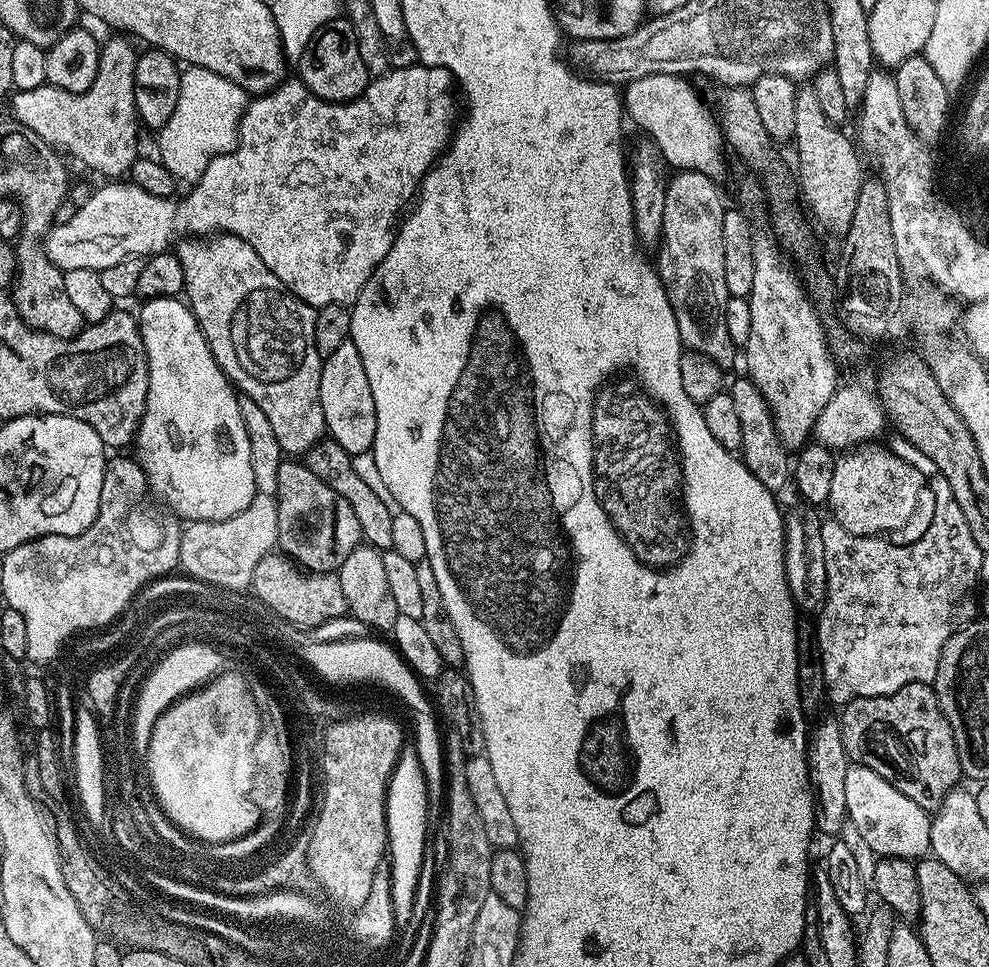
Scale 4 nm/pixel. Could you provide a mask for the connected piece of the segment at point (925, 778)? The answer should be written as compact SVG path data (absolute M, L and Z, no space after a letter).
M932 684L902 686L894 694L854 698L838 716L844 749L855 763L874 770L890 786L923 808L939 805L944 793L961 779L954 734L942 714Z

